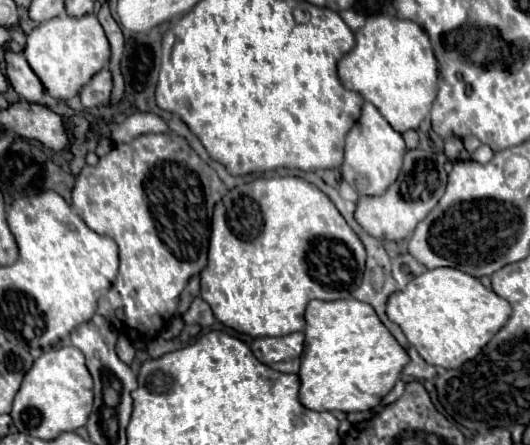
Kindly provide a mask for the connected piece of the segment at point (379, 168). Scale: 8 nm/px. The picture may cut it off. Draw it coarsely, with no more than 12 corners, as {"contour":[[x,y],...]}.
{"contour":[[364,102],[346,136],[342,178],[358,196],[384,194],[406,146]]}

